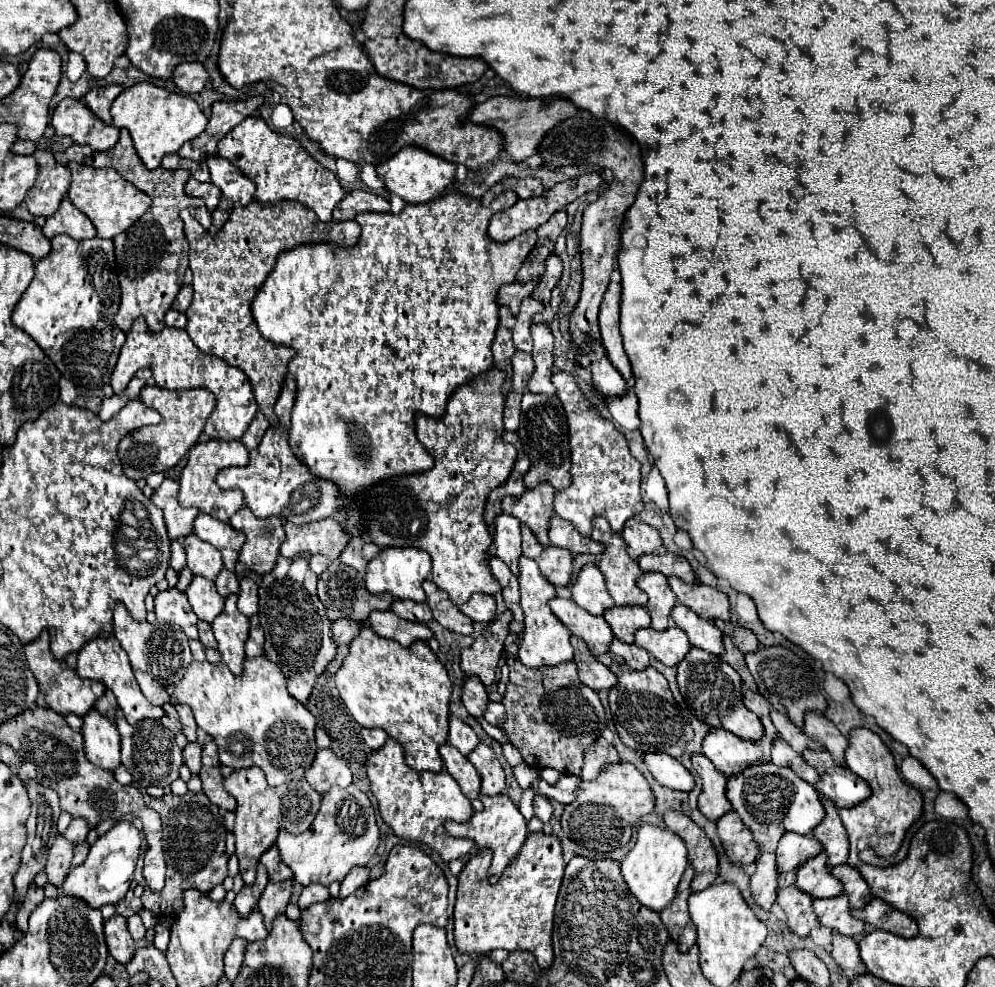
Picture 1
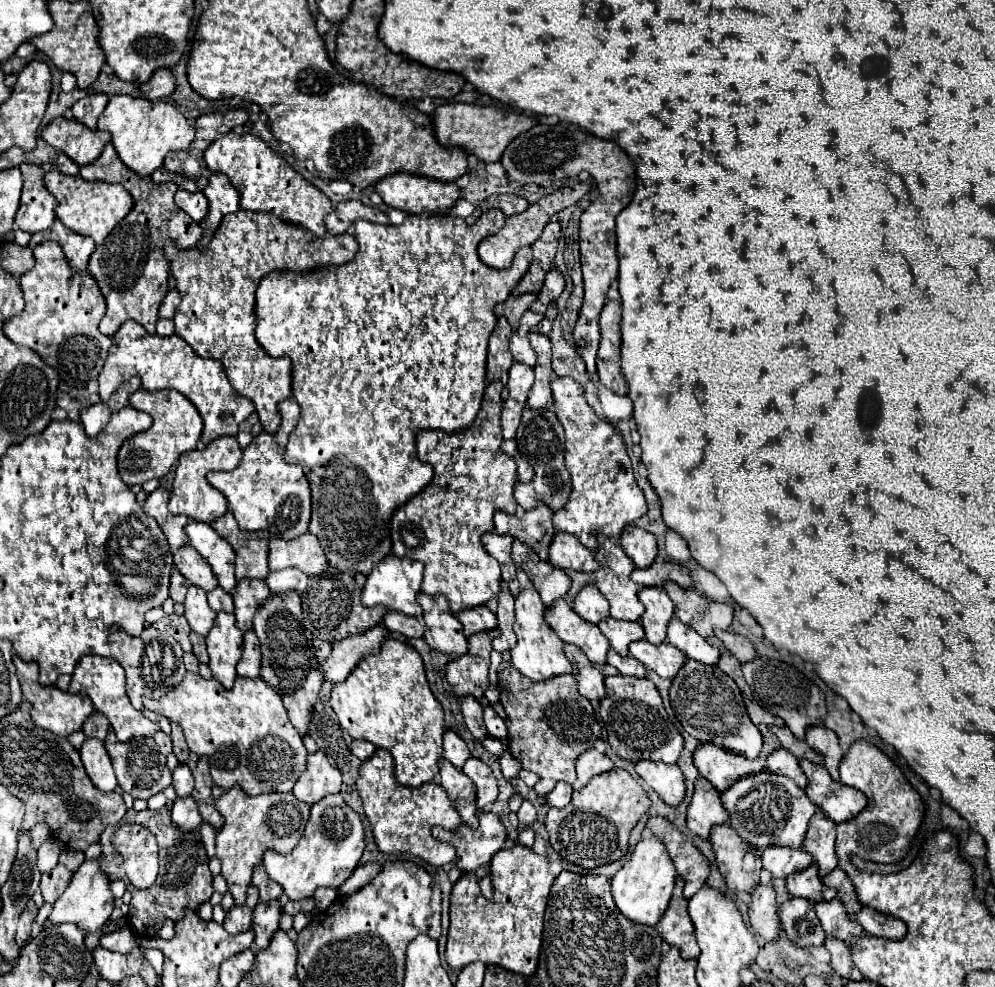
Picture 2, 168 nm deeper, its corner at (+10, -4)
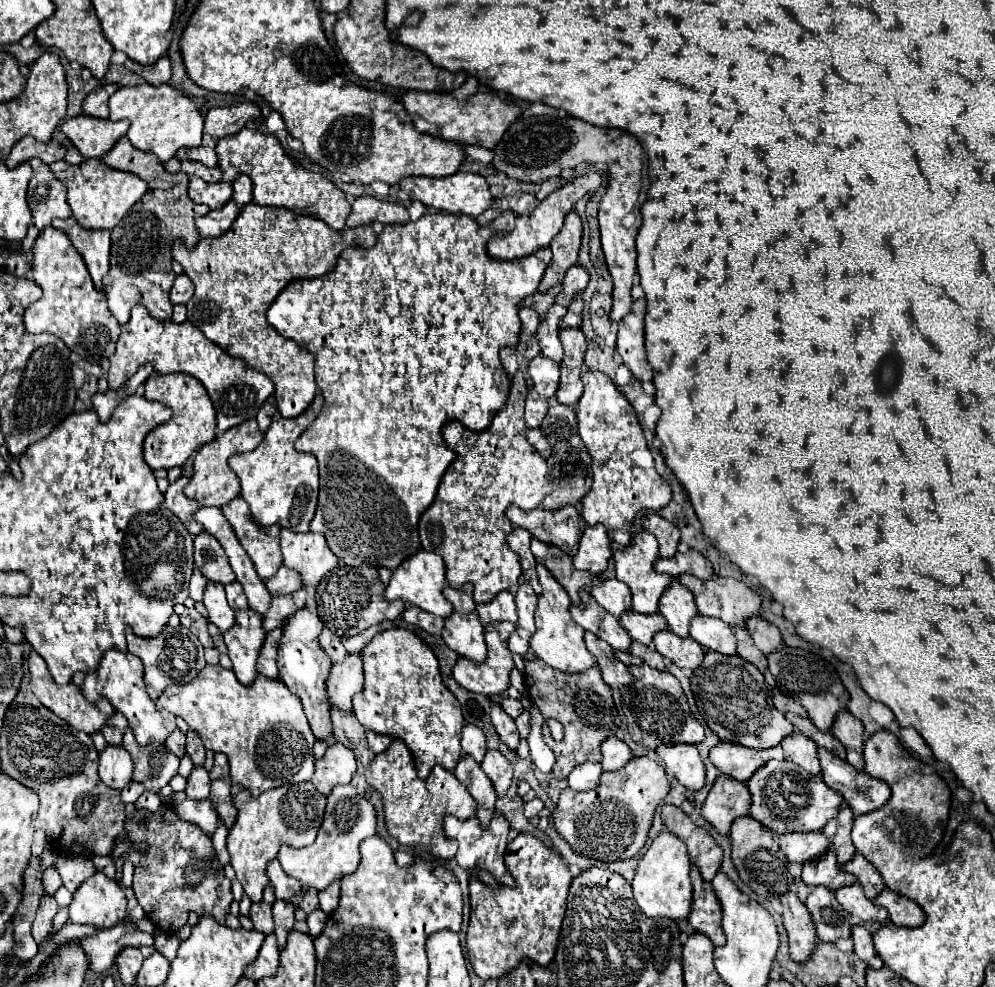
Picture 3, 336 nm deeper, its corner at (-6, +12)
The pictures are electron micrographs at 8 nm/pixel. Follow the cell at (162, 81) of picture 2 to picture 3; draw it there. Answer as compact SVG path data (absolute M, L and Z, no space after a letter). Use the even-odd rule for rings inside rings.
M162 56L156 64L152 64L152 66L140 66L140 64L136 64L134 60L126 60L124 62L124 66L128 68L128 70L132 70L132 72L136 72L138 76L142 76L148 84L152 84L152 86L160 86L160 84L166 84L168 80L170 80L170 76L172 76L172 70L170 70L170 60L168 60L168 56Z

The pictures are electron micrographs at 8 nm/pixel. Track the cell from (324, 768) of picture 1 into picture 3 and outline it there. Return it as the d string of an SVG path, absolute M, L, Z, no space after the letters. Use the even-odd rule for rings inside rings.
M330 744L326 754L316 760L316 772L310 782L320 794L328 796L334 786L350 784L354 772L356 758L352 756L352 752L348 752L348 748L344 748L342 744Z

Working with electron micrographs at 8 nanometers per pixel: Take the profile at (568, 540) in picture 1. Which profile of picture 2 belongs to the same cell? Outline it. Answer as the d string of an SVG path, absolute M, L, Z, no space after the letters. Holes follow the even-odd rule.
M556 532L550 542L550 564L562 570L576 570L576 572L594 572L598 568L598 562L594 554L584 548L576 536Z

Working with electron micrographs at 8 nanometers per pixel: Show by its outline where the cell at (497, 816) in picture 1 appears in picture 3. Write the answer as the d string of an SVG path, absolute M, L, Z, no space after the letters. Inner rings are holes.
M494 814L492 822L490 822L490 826L486 830L480 828L476 816L468 818L468 820L458 820L454 816L444 818L444 834L446 834L446 838L458 842L458 852L454 856L458 866L464 868L464 870L488 870L494 876L494 880L498 884L504 884L504 886L514 884L512 876L508 874L508 870L504 866L504 850L506 850L506 844L508 844L508 840L506 840L508 830L510 830L510 824L502 814Z

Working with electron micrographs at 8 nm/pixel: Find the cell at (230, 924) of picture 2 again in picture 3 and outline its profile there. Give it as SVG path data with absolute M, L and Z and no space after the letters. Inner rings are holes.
M268 884L264 888L264 898L260 904L252 904L250 908L250 920L254 922L254 928L262 934L272 934L274 932L274 922L272 922L272 904L274 904L274 892L272 886Z

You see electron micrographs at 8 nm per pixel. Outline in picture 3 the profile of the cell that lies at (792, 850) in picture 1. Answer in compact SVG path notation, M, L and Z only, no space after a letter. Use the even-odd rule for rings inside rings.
M788 832L780 836L780 850L790 862L810 862L830 848L822 832Z

